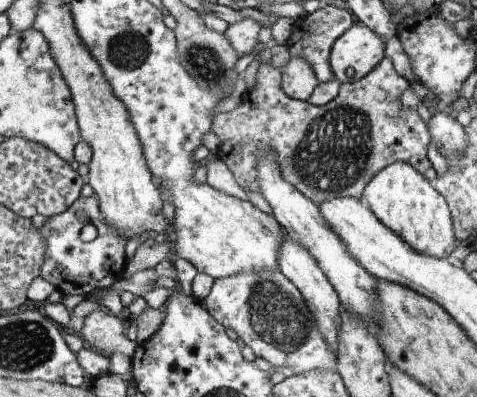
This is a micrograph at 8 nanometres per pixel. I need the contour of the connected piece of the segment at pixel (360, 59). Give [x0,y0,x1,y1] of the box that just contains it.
[330,22,386,84]

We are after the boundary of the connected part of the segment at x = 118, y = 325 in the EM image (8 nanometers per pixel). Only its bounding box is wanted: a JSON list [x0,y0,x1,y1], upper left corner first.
[80,308,140,360]

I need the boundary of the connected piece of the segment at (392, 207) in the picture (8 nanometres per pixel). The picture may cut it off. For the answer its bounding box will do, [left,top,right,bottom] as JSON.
[361,162,458,259]

